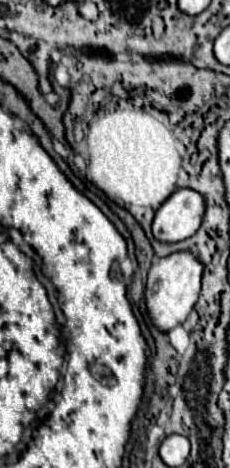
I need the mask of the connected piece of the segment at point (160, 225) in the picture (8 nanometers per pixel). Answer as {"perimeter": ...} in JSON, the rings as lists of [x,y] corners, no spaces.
{"perimeter":[[[177,189],[157,209],[153,235],[159,241],[181,241],[191,237],[205,217],[205,197],[195,189]]]}

